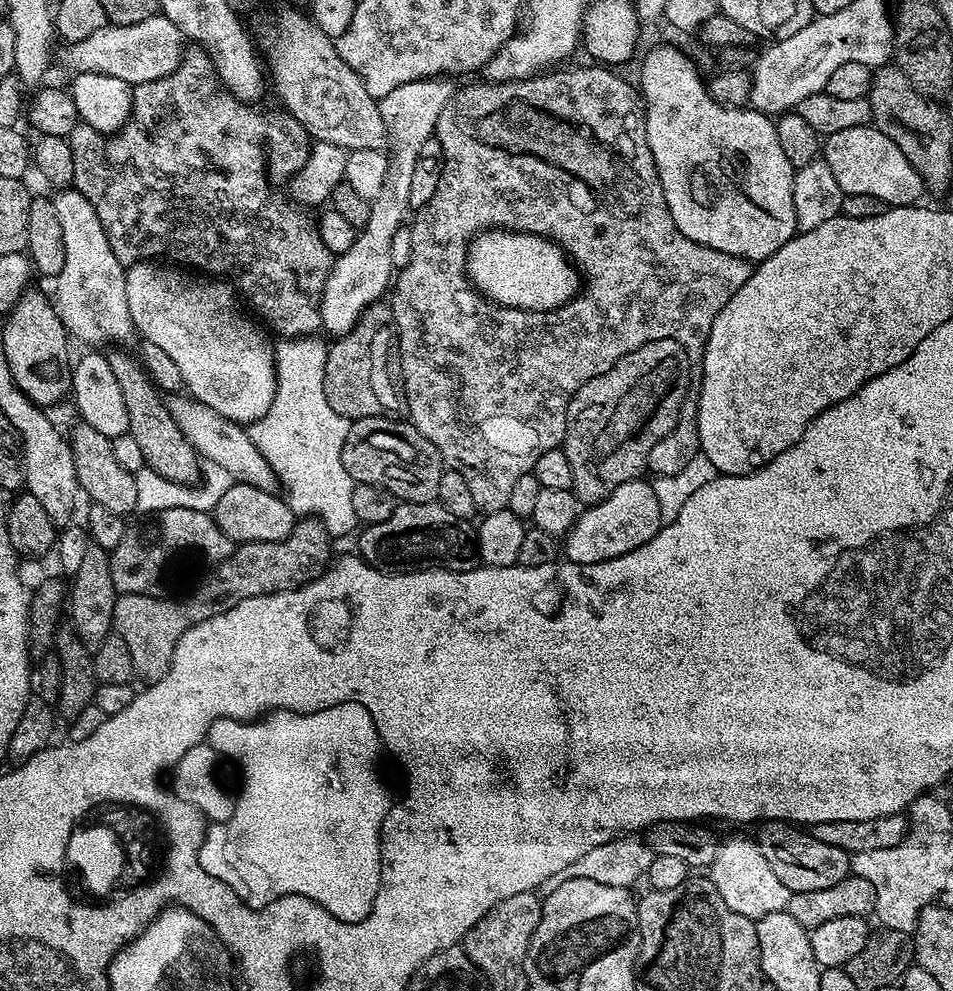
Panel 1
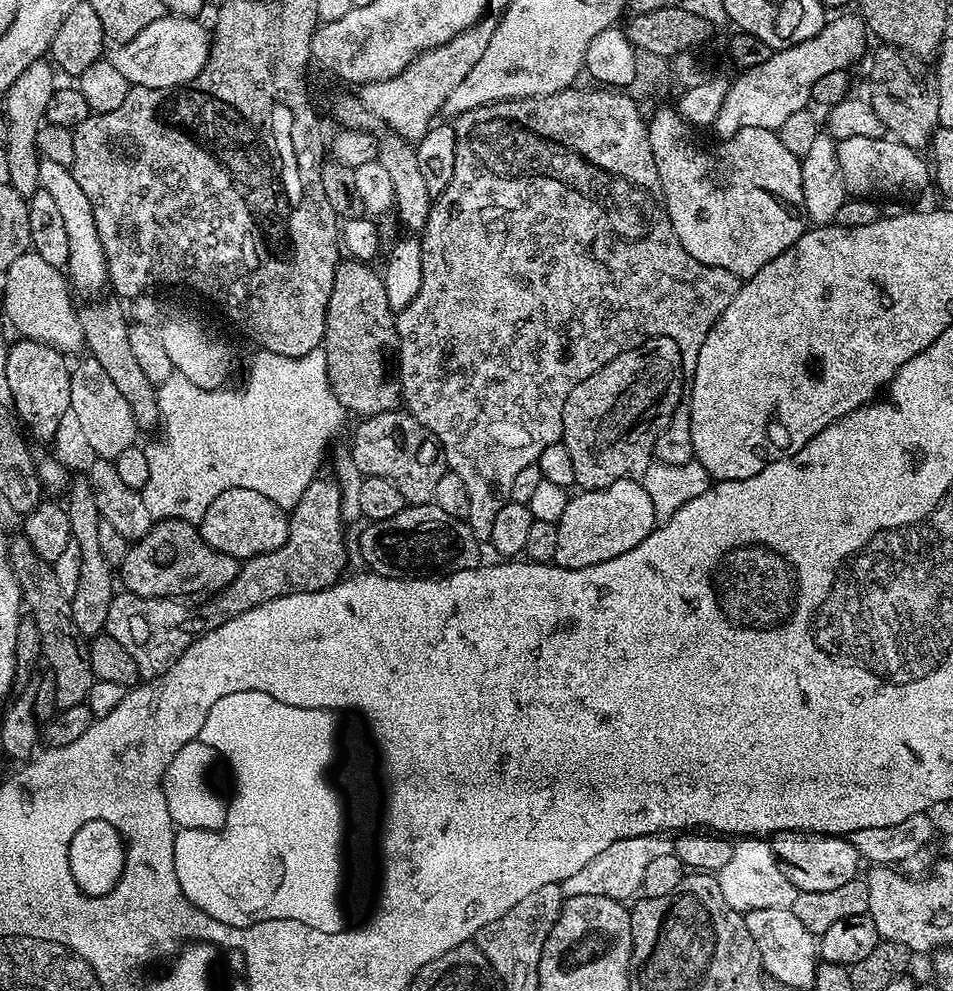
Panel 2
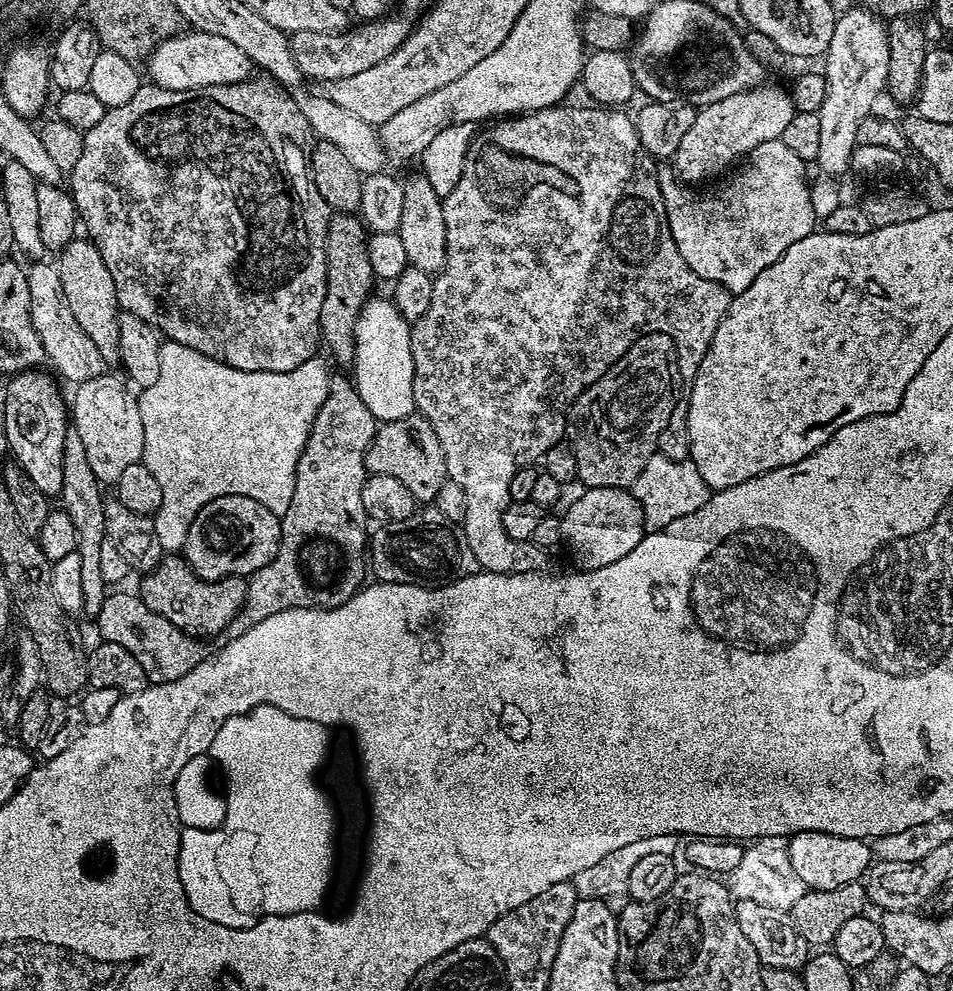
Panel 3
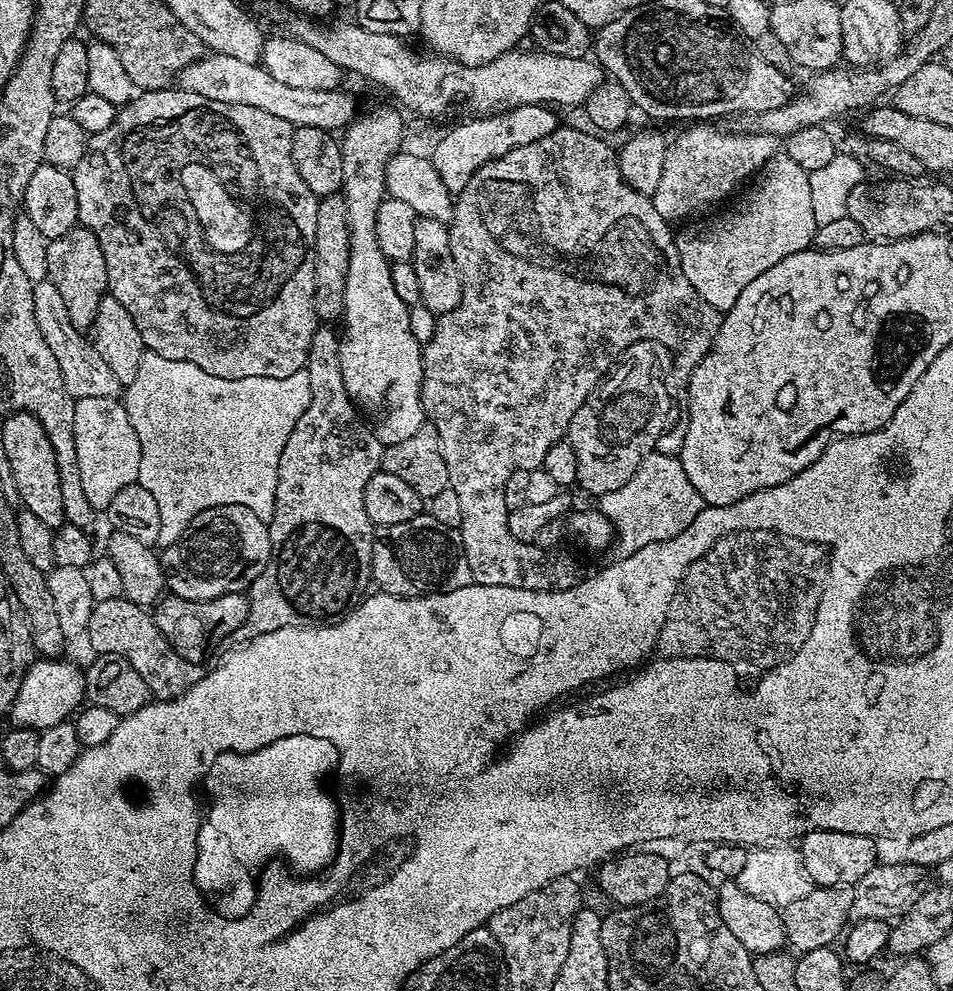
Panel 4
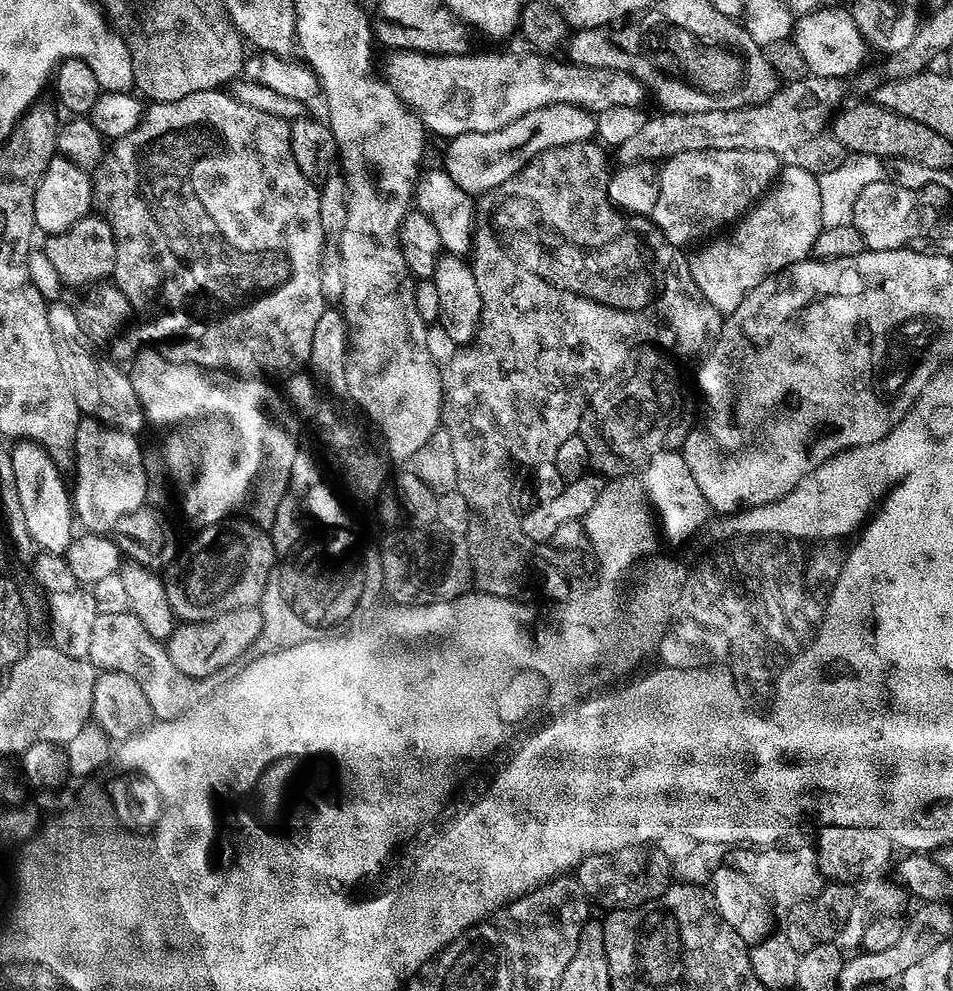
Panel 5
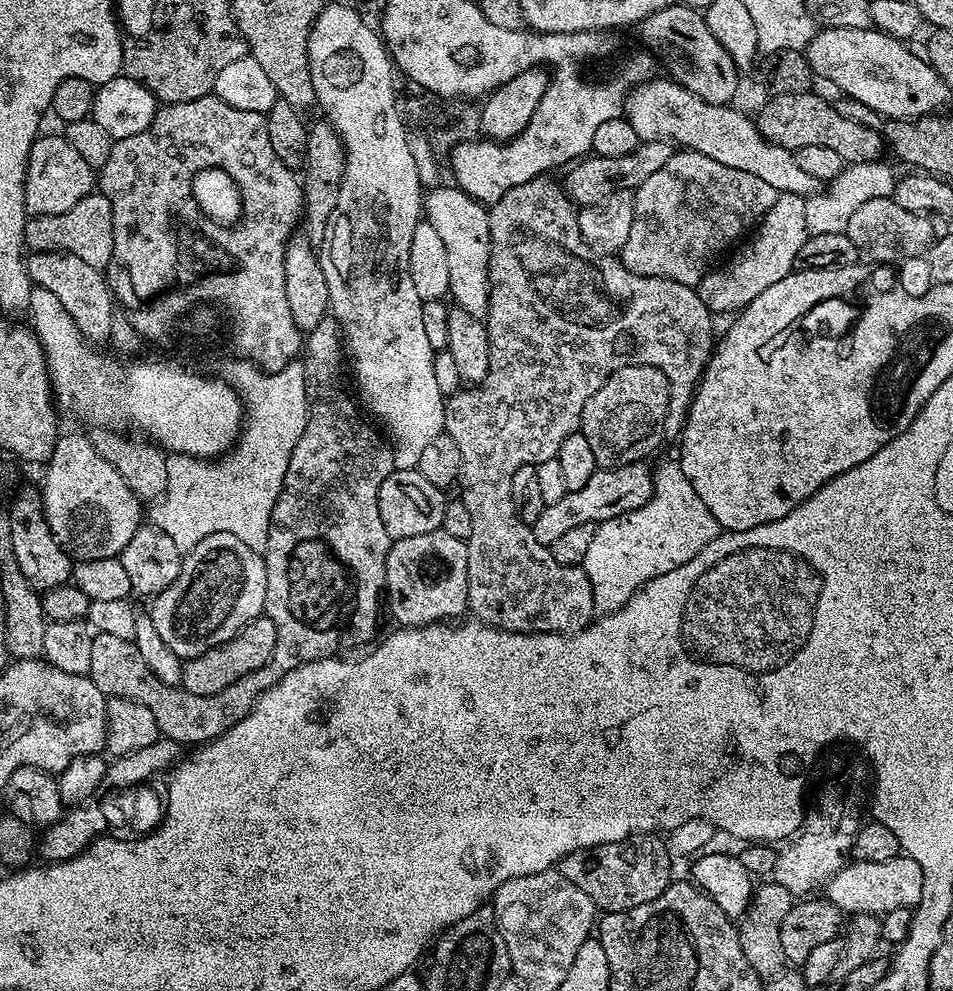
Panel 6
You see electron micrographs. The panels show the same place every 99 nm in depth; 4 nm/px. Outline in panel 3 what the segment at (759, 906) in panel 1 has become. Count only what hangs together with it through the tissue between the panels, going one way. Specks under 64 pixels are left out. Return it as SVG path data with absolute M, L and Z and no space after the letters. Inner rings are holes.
M764 836L751 841L742 854L742 862L727 873L726 883L733 901L759 902L761 906L774 906L774 910L783 912L791 910L806 890L802 878L798 878L794 866L790 866L788 840L782 836Z

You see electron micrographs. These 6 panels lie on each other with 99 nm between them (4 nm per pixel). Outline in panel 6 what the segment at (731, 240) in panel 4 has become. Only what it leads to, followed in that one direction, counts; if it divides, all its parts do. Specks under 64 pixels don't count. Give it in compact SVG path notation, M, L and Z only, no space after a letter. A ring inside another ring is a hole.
M793 193L777 195L774 206L764 215L755 229L752 241L733 258L729 264L721 268L713 267L700 279L698 291L702 302L713 314L720 312L739 313L766 286L774 286L774 282L782 282L796 268L798 250L802 250L802 242L806 242L810 235L806 226L805 197Z

